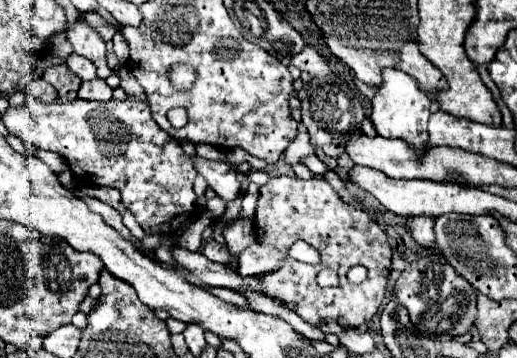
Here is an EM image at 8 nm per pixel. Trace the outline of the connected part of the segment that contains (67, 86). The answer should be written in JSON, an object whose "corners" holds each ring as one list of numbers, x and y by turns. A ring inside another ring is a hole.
{"corners":[[46,72,44,78,58,88,58,102,72,102,76,100,76,92,80,88,80,78,74,72]]}

